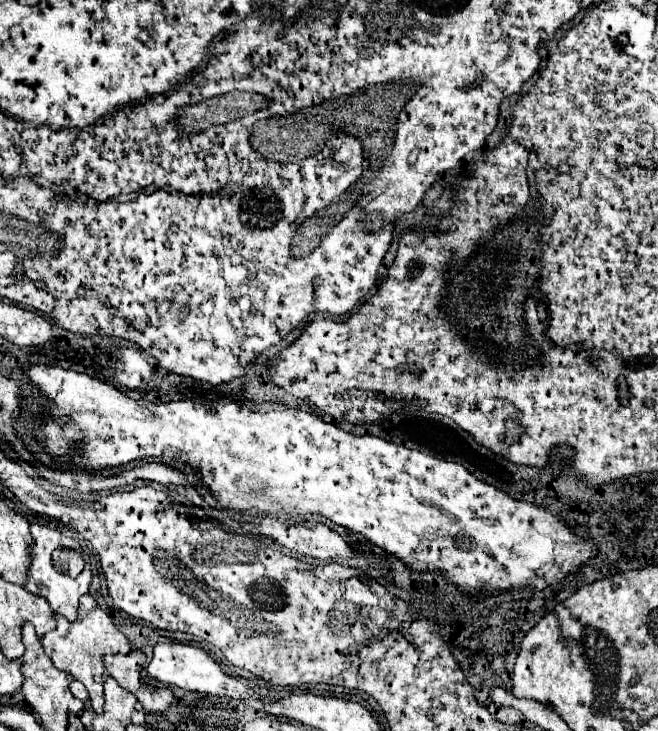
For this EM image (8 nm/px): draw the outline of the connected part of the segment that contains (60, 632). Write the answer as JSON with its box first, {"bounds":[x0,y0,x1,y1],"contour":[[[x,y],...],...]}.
{"bounds":[41,594,131,712],"contour":[[[85,594],[81,598],[81,606],[79,606],[79,618],[75,622],[65,620],[65,616],[55,616],[57,620],[57,628],[53,632],[47,632],[41,642],[45,652],[49,654],[49,658],[53,660],[53,664],[71,674],[75,680],[83,682],[89,696],[91,696],[91,704],[97,712],[101,712],[103,706],[103,656],[105,654],[129,654],[131,646],[129,640],[119,632],[119,628],[115,628],[113,620],[97,606],[95,598],[91,594]]]}

